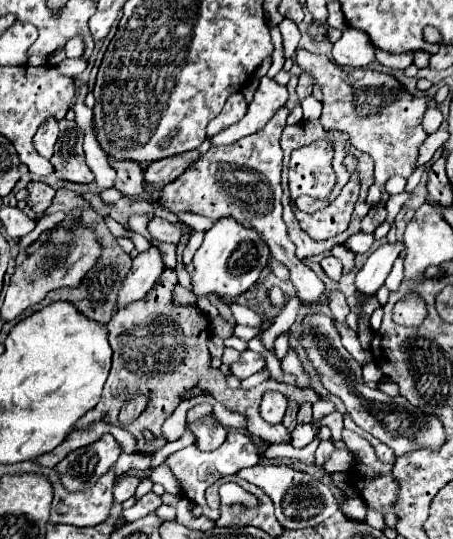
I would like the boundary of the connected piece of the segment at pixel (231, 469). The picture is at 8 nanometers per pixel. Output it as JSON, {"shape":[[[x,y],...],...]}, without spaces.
{"shape":[[[229,432],[227,440],[219,446],[219,450],[201,452],[197,446],[187,446],[187,448],[171,454],[163,464],[169,466],[169,470],[177,476],[183,494],[189,500],[193,500],[195,504],[199,504],[203,508],[203,516],[207,516],[211,520],[217,520],[219,512],[213,512],[207,506],[207,502],[205,502],[205,490],[207,490],[207,486],[211,486],[213,482],[217,482],[223,476],[237,474],[241,468],[255,466],[257,464],[257,446],[255,446],[255,442],[245,432]]]}

